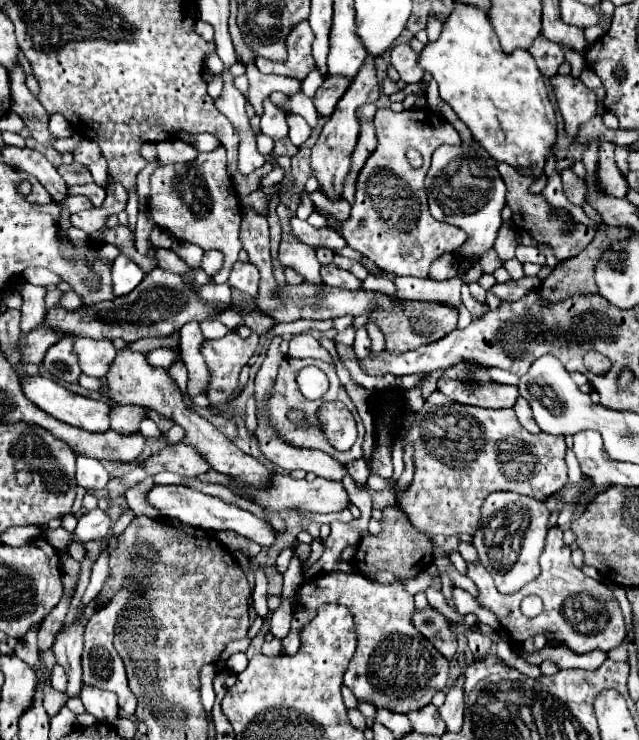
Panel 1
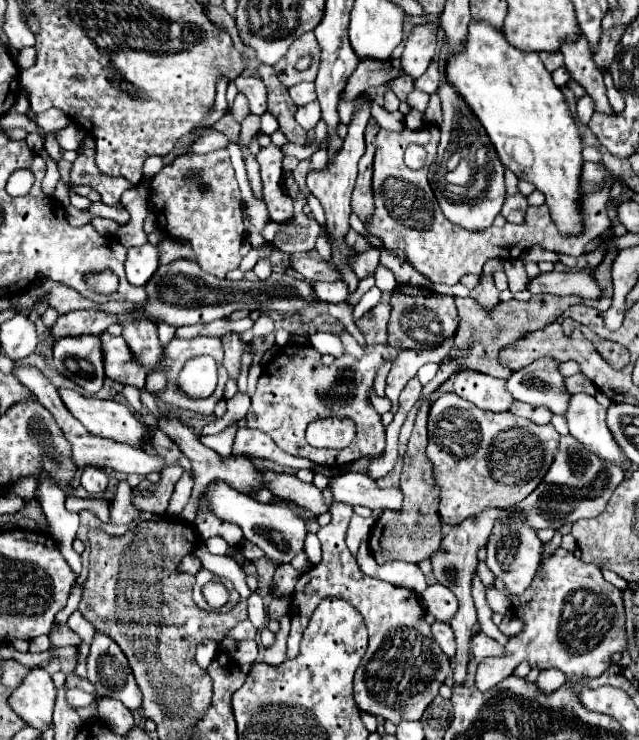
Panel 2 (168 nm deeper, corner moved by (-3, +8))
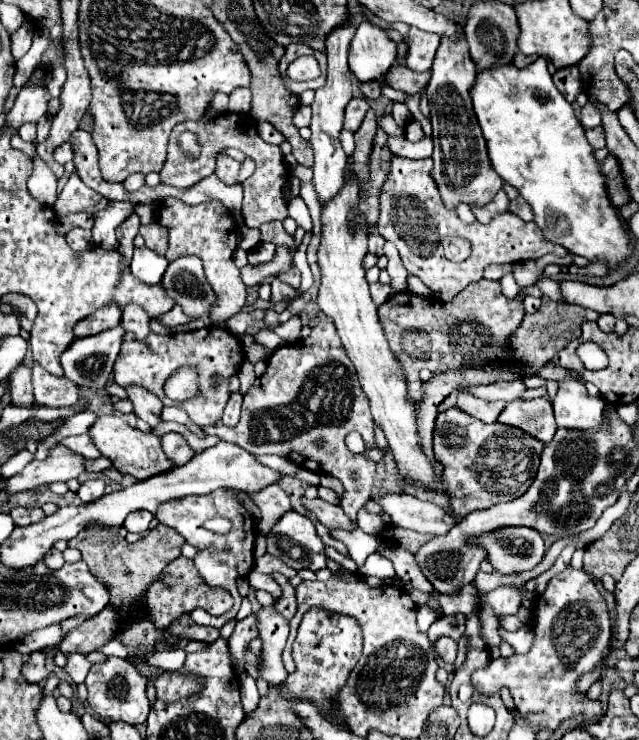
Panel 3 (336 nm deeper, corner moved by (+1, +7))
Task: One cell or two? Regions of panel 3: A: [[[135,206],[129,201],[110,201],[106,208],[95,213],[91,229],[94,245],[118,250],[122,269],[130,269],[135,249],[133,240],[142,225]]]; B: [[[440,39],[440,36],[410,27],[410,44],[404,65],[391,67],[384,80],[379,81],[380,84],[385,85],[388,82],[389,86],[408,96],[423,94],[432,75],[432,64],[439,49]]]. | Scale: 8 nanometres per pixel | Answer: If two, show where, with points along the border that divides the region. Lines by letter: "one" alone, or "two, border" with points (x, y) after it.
A: two, border (134, 213), (131, 213), (116, 228), (118, 249)
B: two, border (404, 65), (420, 72), (431, 69)

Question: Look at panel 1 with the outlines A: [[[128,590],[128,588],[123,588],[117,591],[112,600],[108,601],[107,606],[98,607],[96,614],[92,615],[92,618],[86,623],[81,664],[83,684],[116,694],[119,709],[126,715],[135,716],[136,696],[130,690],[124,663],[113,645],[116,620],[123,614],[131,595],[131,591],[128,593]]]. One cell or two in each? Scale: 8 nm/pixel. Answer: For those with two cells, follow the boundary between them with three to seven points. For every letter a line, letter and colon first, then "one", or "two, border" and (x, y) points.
A: one

